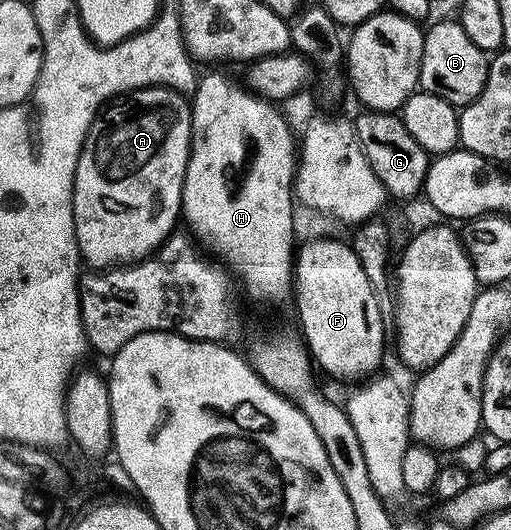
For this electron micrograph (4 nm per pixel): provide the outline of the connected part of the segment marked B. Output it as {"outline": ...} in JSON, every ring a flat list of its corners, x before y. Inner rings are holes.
{"outline":[[456,19,430,23,424,29,420,91,430,92,454,106,470,104,483,90,489,73,490,57,471,38]]}

